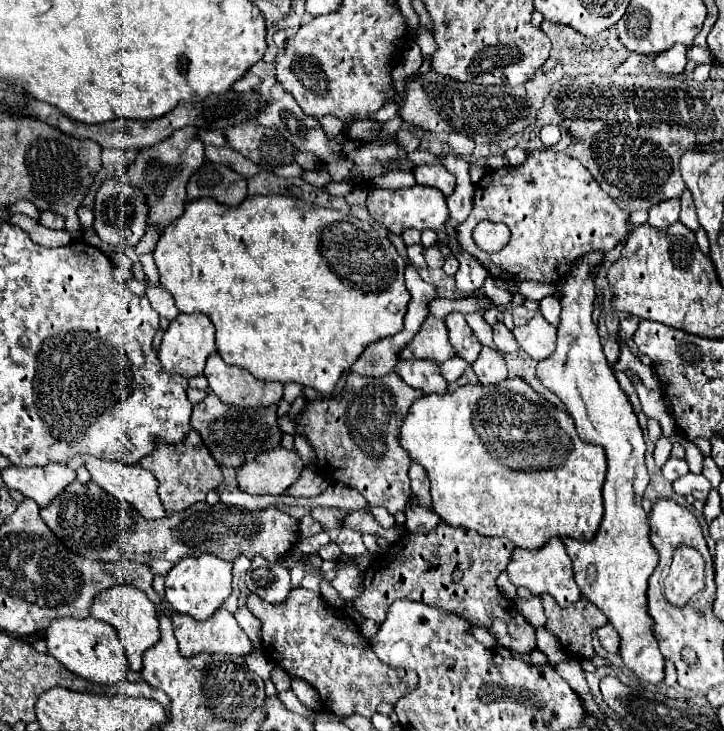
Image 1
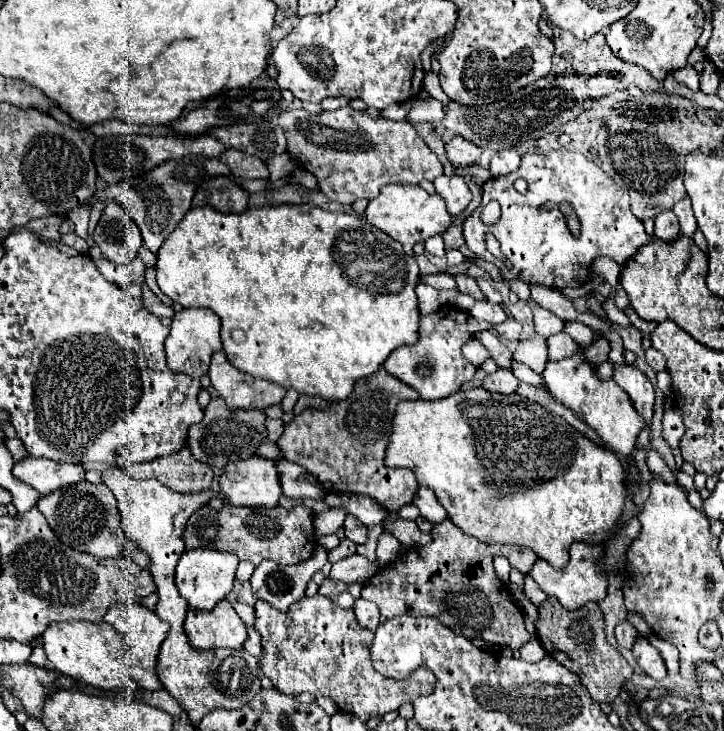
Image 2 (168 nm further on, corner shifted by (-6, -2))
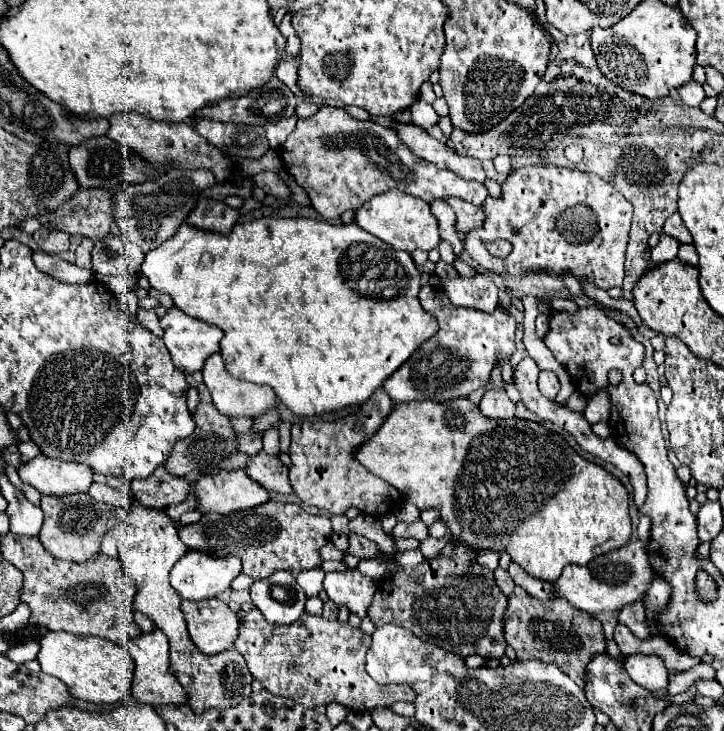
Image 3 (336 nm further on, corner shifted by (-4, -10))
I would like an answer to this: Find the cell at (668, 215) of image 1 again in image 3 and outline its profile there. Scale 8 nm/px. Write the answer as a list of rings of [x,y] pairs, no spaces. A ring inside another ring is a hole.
[[[662,234],[658,246],[650,250],[650,264],[652,266],[658,266],[658,264],[664,264],[664,262],[674,260],[676,254],[678,254],[678,246],[680,244],[676,244],[676,240],[672,240],[670,236],[664,236]]]

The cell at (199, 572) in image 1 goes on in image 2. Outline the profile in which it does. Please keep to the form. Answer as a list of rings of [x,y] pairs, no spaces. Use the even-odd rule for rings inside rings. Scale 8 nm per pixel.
[[[186,550],[176,566],[176,586],[180,590],[180,596],[188,602],[190,608],[196,608],[200,612],[210,612],[214,606],[224,600],[234,586],[234,574],[238,568],[238,558],[230,552],[218,552],[218,550]]]

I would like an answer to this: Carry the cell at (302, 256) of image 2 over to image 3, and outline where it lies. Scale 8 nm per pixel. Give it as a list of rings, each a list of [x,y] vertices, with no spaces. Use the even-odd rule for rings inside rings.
[[[258,218],[252,222],[236,224],[230,234],[204,232],[190,224],[182,224],[176,230],[176,236],[172,236],[172,240],[166,240],[158,248],[144,254],[140,272],[150,280],[152,288],[158,288],[170,294],[174,304],[182,312],[224,330],[220,354],[226,362],[226,370],[238,380],[254,382],[260,386],[270,386],[276,392],[276,398],[282,404],[286,404],[290,412],[296,416],[316,416],[322,412],[332,412],[332,410],[340,410],[346,406],[364,404],[374,394],[374,390],[380,388],[382,382],[388,376],[392,376],[392,372],[400,368],[416,352],[416,348],[438,330],[436,318],[420,306],[420,300],[418,300],[420,272],[412,256],[408,252],[394,250],[386,242],[380,242],[376,236],[362,230],[354,222],[336,226],[336,224],[310,220],[310,218]]]

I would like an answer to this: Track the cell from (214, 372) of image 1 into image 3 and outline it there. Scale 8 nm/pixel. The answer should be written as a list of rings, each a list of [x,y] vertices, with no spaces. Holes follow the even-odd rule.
[[[212,354],[206,360],[202,374],[214,406],[224,416],[260,416],[276,406],[276,394],[272,388],[230,376],[220,354]]]

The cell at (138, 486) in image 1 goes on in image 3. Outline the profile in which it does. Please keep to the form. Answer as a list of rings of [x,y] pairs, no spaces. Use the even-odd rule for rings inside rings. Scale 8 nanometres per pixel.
[[[128,498],[128,506],[130,514],[120,526],[114,528],[114,536],[118,542],[122,568],[136,584],[134,608],[146,614],[156,624],[156,628],[160,628],[168,636],[172,672],[188,692],[188,704],[194,712],[236,706],[252,692],[252,674],[248,672],[244,658],[236,650],[224,650],[214,656],[200,654],[188,636],[186,622],[180,610],[180,596],[176,596],[176,590],[170,586],[170,570],[188,550],[188,546],[178,538],[176,522],[162,512],[144,508],[136,498]]]

